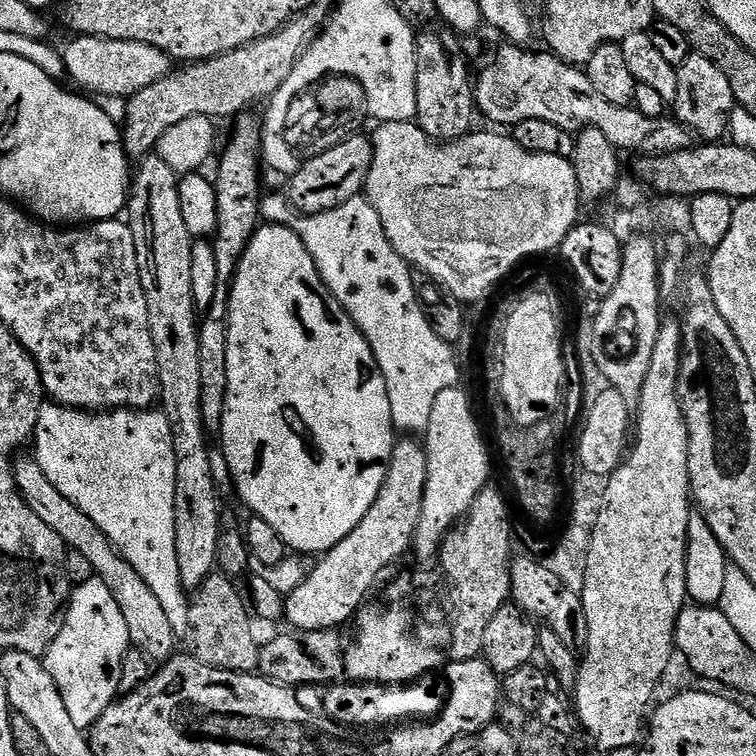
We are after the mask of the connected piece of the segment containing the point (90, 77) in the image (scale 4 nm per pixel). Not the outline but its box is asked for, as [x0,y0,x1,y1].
[62,35,170,98]

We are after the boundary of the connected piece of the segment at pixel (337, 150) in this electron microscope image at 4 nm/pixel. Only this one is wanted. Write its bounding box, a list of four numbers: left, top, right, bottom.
[287,134,372,216]

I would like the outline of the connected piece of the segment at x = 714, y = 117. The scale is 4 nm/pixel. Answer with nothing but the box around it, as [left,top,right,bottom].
[674,54,737,142]

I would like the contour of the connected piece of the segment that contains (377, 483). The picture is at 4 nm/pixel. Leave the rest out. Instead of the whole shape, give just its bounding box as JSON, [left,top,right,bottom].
[218,222,398,553]

